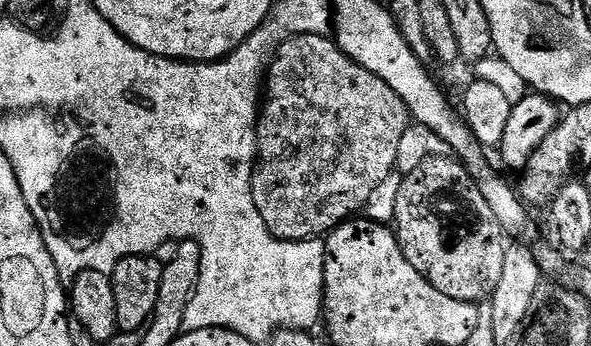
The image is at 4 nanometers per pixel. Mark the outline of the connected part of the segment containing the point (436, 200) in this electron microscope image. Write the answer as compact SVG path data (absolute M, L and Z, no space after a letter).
M442 155L429 156L417 169L406 172L402 176L403 184L395 195L395 223L393 230L399 241L403 256L431 282L436 292L445 297L453 297L462 303L478 304L479 299L486 300L492 294L501 277L503 253L505 250L505 232L497 217L493 217L493 209L489 209L489 201L481 197L481 189L462 163L454 157Z

